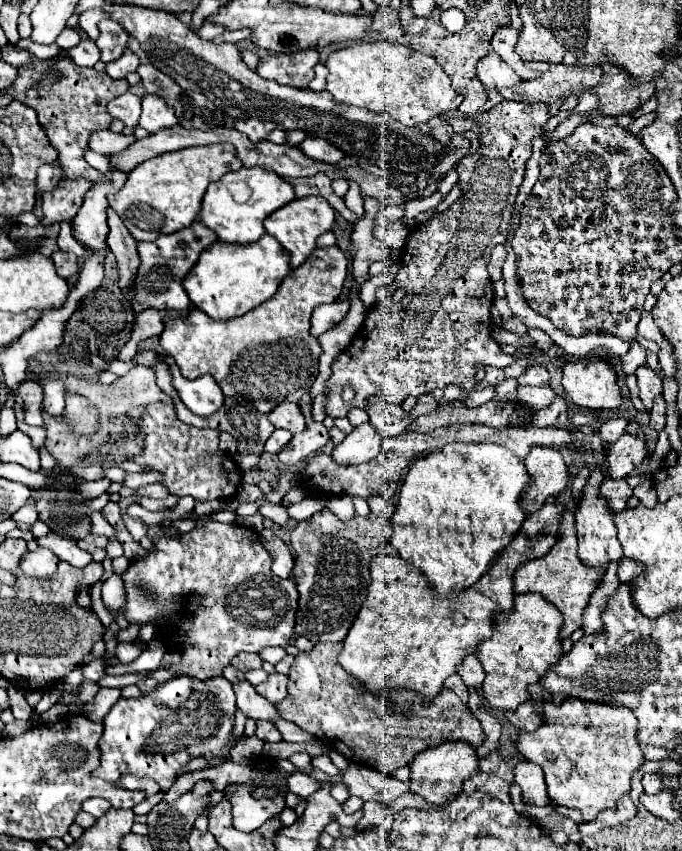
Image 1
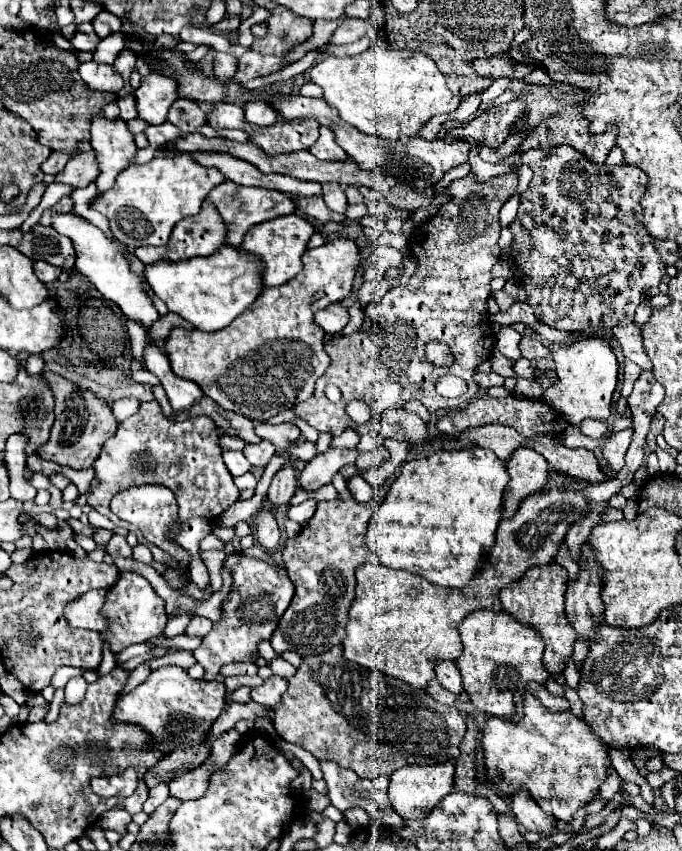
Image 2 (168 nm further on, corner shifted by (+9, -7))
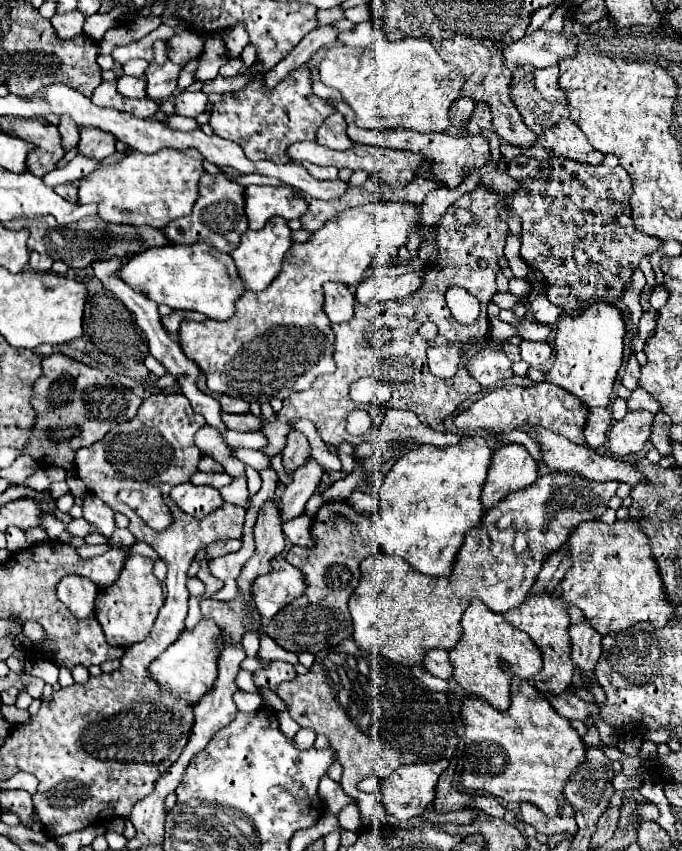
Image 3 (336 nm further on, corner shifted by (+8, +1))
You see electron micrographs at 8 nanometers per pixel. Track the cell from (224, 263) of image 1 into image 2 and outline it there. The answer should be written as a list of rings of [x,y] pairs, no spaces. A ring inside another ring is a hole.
[[[221,246],[211,256],[197,256],[185,262],[157,262],[145,268],[147,282],[167,308],[205,332],[229,326],[257,300],[263,292],[263,272],[265,266],[255,254],[233,246]]]

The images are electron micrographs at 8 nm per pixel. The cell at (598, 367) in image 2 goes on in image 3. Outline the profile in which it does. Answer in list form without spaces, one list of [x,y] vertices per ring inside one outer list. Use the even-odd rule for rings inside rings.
[[[594,302],[580,316],[560,318],[556,332],[556,360],[546,382],[570,390],[570,394],[582,400],[588,408],[608,408],[614,380],[622,366],[624,336],[626,322],[622,310],[608,302]]]

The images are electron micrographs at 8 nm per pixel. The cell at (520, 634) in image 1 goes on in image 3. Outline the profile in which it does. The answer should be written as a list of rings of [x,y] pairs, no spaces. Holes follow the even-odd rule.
[[[474,598],[462,616],[462,638],[450,650],[450,664],[454,668],[454,680],[470,694],[478,698],[486,698],[490,706],[496,710],[506,710],[510,706],[510,678],[520,676],[530,680],[542,668],[542,656],[538,654],[538,646],[530,642],[526,632],[504,622],[502,614],[490,612],[482,600]]]

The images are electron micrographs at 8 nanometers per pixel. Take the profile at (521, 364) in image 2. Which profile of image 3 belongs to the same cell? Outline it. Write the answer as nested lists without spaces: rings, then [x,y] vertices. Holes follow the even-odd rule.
[[[522,340],[520,342],[520,354],[522,354],[522,360],[528,362],[532,368],[538,368],[542,366],[550,354],[552,354],[552,348],[548,342],[528,342],[528,340]]]

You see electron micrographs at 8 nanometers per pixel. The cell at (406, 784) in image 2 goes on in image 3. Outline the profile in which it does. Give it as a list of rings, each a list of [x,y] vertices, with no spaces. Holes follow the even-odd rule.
[[[438,760],[438,762],[424,762],[424,764],[410,764],[410,766],[402,766],[398,768],[394,774],[390,774],[386,780],[380,782],[380,788],[378,788],[378,798],[384,806],[384,810],[398,818],[400,822],[408,822],[410,818],[414,816],[420,816],[434,800],[434,788],[436,788],[436,782],[440,778],[440,774],[446,770],[448,766],[448,760]]]

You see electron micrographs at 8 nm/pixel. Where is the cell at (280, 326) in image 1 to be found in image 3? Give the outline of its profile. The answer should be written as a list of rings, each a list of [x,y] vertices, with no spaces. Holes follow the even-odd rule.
[[[404,200],[372,202],[344,210],[316,230],[306,242],[293,243],[282,270],[262,292],[244,292],[236,312],[224,322],[184,320],[180,346],[204,370],[208,388],[246,402],[288,398],[290,392],[310,388],[314,378],[334,372],[334,332],[322,310],[322,285],[328,280],[358,284],[368,266],[394,266],[398,248],[408,244],[410,232],[422,224],[420,208]]]

